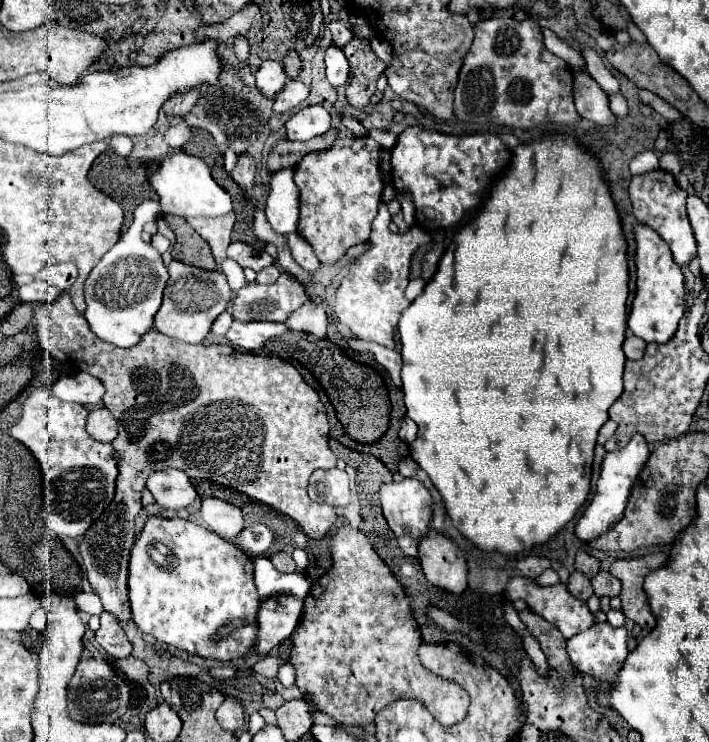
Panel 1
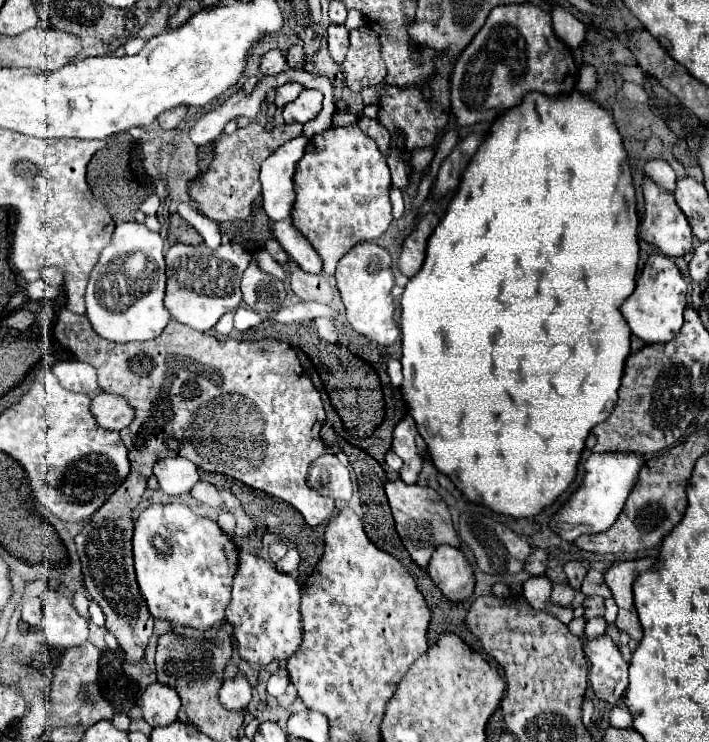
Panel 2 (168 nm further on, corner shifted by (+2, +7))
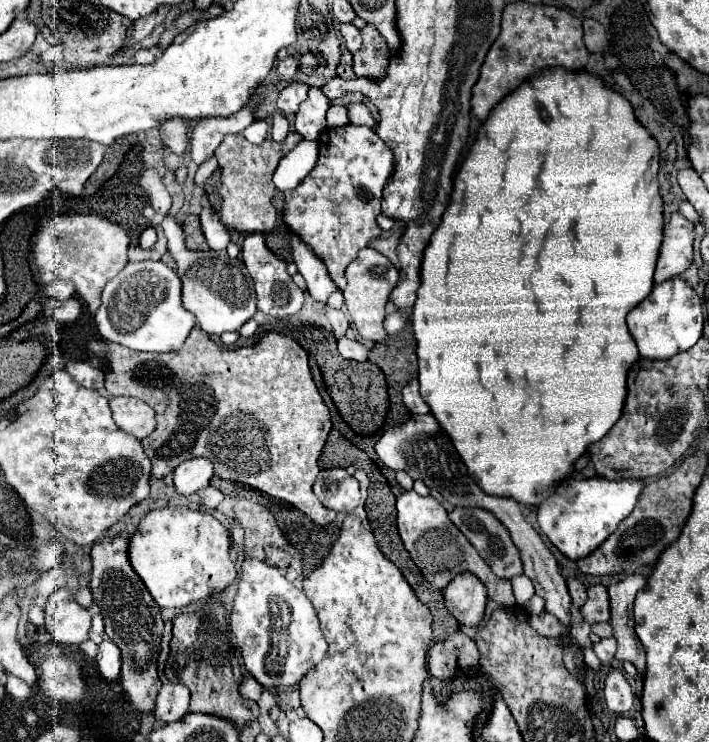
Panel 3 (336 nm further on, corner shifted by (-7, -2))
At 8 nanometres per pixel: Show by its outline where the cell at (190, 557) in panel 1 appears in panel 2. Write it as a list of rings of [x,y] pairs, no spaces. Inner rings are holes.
[[[153,504],[135,520],[133,558],[141,594],[149,614],[155,620],[165,620],[195,630],[209,630],[215,622],[225,620],[225,608],[231,600],[233,576],[237,574],[239,552],[231,538],[209,518],[191,512],[183,504]]]

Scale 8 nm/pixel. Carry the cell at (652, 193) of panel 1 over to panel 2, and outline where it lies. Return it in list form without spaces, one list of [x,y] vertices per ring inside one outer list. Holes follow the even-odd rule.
[[[643,178],[643,198],[645,198],[645,212],[643,212],[643,220],[641,220],[641,238],[647,240],[651,246],[655,246],[661,254],[677,258],[677,256],[685,256],[687,252],[691,252],[691,226],[687,224],[685,214],[681,212],[681,208],[675,202],[673,192],[659,188],[651,178]]]

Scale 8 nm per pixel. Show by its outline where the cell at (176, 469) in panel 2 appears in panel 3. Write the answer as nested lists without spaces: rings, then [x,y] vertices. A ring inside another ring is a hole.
[[[196,457],[178,465],[178,469],[174,471],[174,485],[178,493],[190,495],[202,487],[208,487],[212,475],[214,475],[214,465],[210,465],[206,457]]]

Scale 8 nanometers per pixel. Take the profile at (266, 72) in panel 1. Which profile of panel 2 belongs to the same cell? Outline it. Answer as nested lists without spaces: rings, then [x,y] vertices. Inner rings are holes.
[[[269,50],[267,54],[261,56],[261,62],[259,62],[259,70],[265,74],[265,76],[273,76],[273,74],[279,74],[287,68],[287,62],[285,62],[285,54],[281,50]]]

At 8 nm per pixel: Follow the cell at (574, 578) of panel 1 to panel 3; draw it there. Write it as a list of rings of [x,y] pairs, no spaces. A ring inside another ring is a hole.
[[[540,613],[530,617],[530,627],[540,633],[542,637],[558,637],[564,629],[560,625],[560,621],[556,617],[552,617],[550,613]]]

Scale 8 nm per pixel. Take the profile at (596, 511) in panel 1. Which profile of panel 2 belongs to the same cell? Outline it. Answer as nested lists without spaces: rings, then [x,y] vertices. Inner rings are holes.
[[[601,452],[591,454],[585,462],[585,478],[579,490],[569,498],[569,502],[553,516],[551,528],[563,538],[573,542],[581,534],[595,534],[605,532],[613,526],[623,504],[637,482],[637,474],[645,456],[637,456],[635,452]]]

